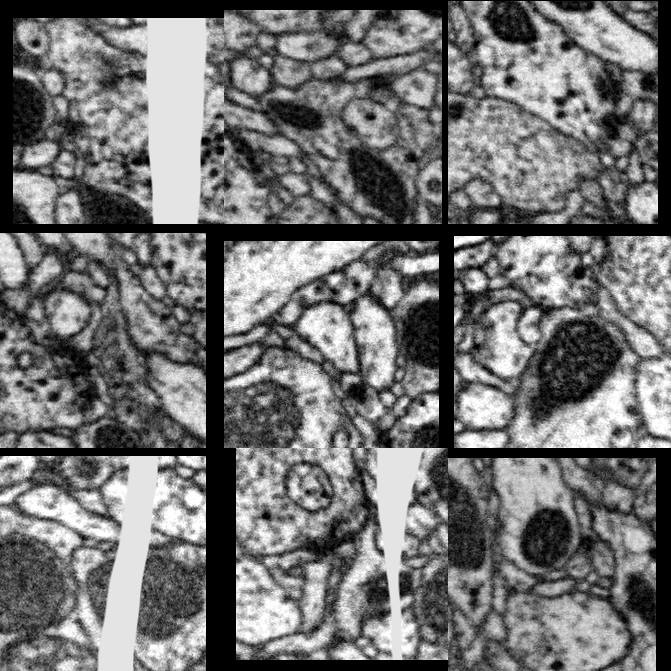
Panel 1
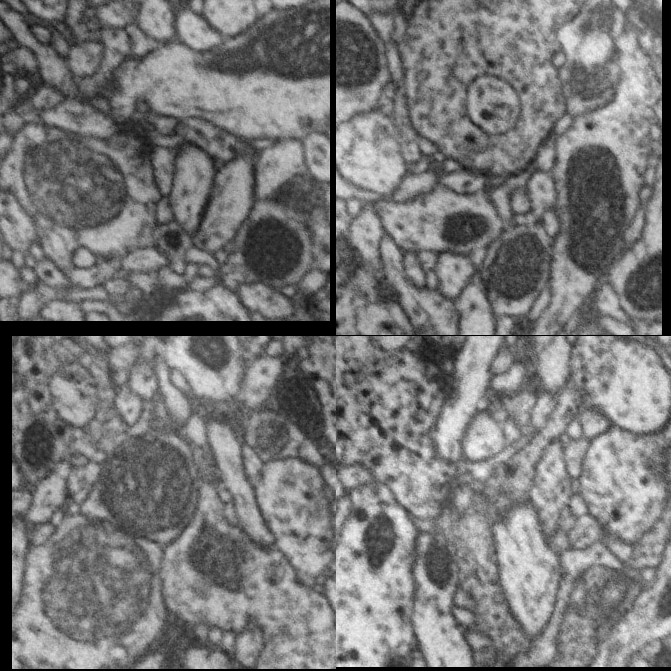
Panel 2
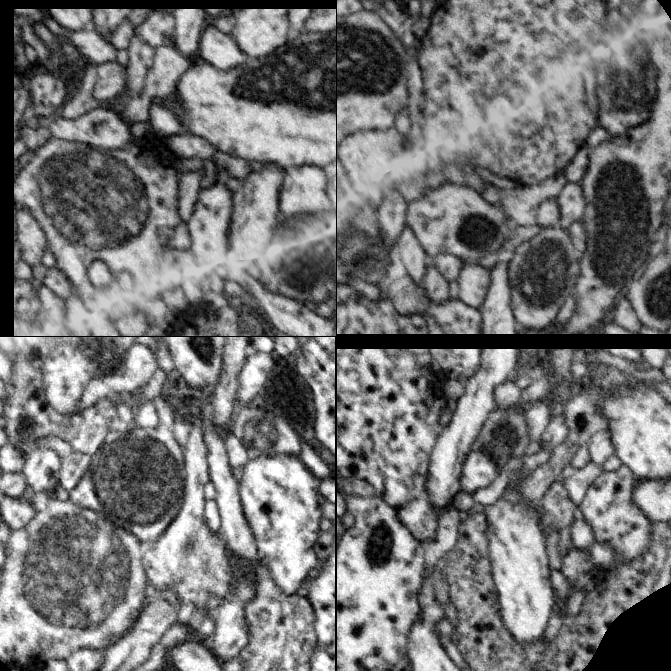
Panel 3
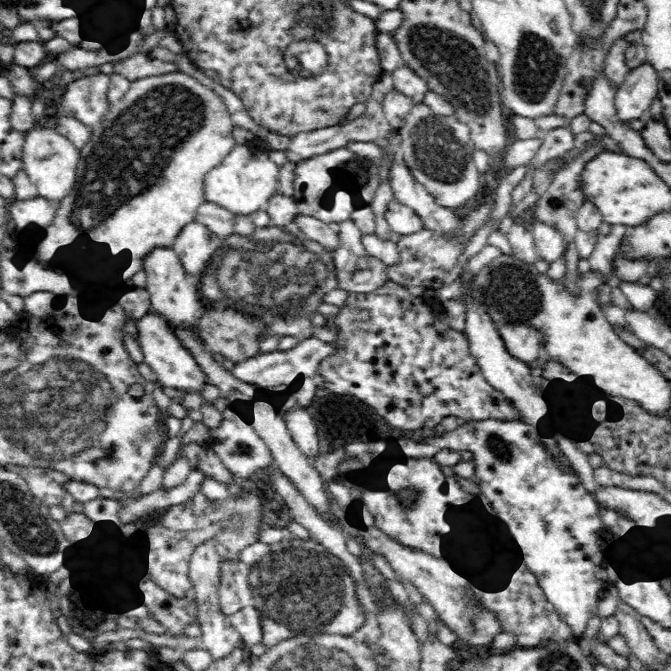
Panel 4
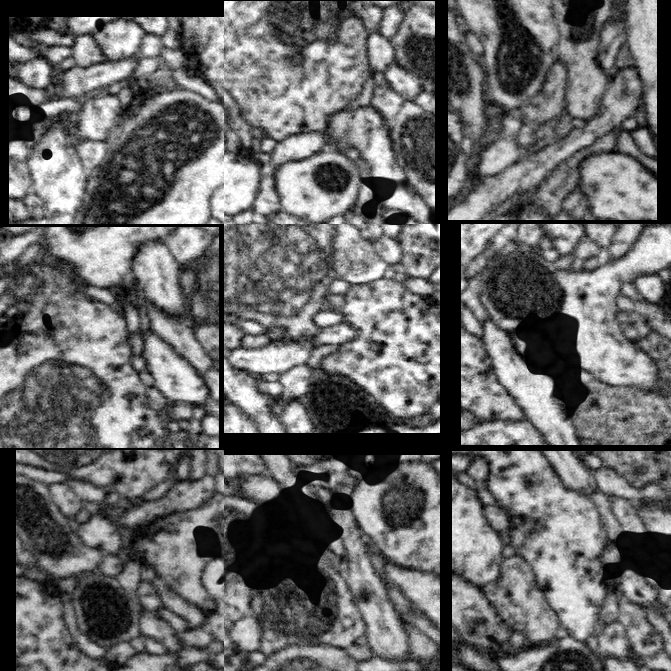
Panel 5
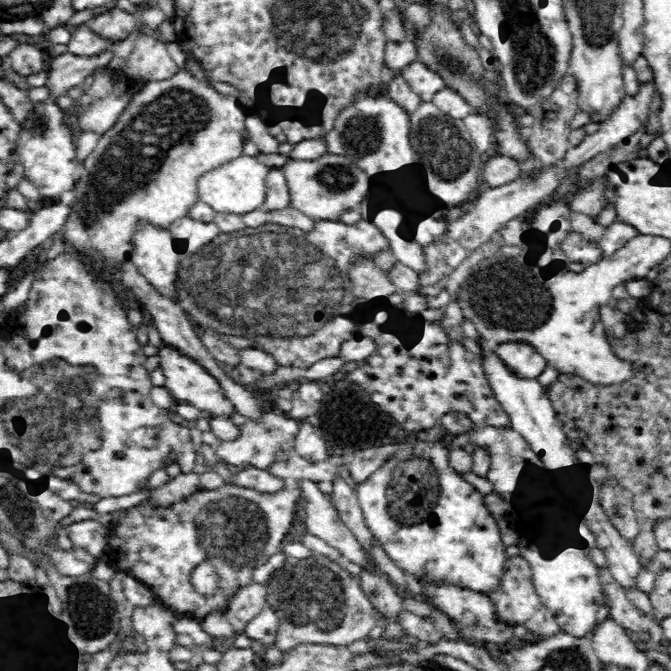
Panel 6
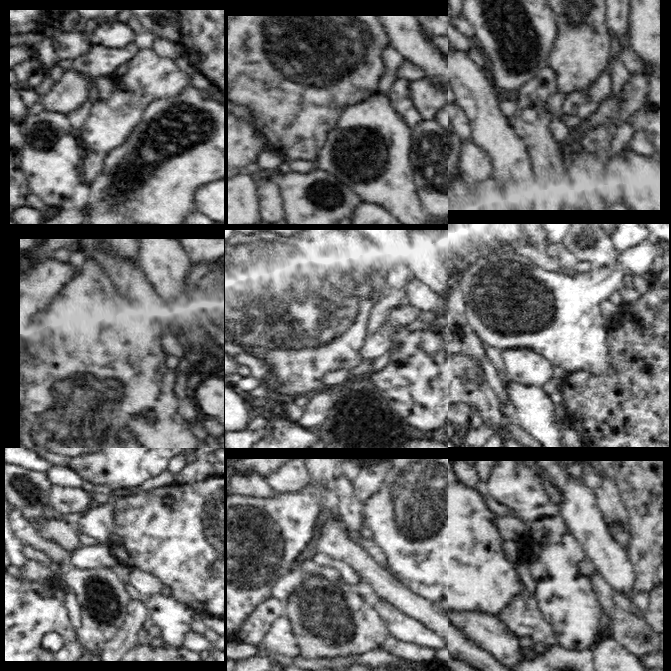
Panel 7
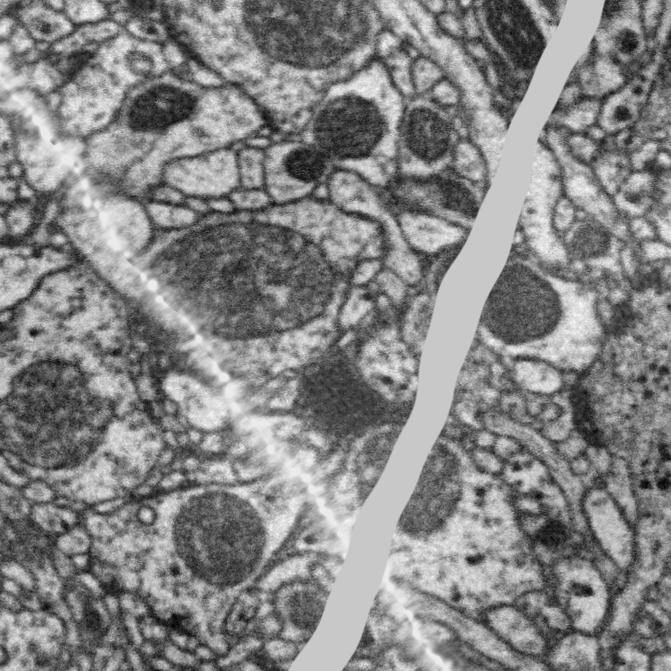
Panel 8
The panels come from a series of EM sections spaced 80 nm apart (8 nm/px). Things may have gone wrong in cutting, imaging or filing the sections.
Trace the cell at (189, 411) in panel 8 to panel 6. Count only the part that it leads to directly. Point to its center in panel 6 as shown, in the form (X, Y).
(187, 381)

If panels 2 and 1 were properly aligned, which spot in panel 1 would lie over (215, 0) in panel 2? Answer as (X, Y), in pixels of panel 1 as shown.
(463, 407)

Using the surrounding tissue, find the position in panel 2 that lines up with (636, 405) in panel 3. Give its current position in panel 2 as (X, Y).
(629, 375)

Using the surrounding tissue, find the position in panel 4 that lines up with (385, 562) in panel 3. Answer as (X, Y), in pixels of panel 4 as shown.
(518, 460)

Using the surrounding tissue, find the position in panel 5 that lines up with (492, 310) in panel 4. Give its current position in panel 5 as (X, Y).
(505, 307)

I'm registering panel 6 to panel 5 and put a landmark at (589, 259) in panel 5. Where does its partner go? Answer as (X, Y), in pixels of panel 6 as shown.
(576, 262)

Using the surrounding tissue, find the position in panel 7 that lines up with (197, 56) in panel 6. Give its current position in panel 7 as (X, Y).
(200, 67)

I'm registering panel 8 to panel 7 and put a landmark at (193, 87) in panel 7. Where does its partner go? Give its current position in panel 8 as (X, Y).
(172, 63)

